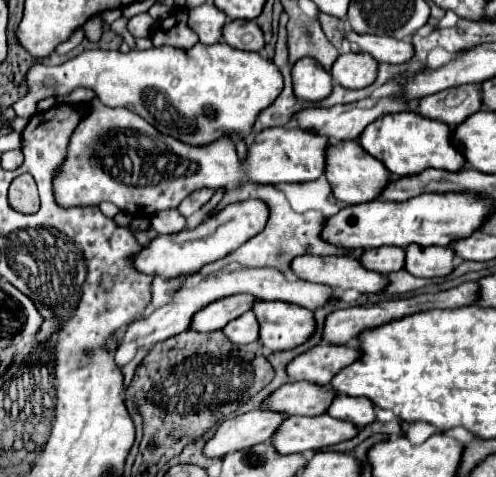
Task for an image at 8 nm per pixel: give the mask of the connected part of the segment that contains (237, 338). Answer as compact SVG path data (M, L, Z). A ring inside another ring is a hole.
M252 311L244 313L244 317L236 319L236 321L230 321L226 327L224 327L224 333L228 339L232 339L234 343L254 343L258 341L260 337L260 325L258 325L258 319Z

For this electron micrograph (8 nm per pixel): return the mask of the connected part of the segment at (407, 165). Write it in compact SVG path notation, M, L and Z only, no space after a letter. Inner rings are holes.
M414 111L386 115L370 123L360 135L362 147L376 159L380 159L394 177L410 177L424 169L442 169L442 171L462 171L464 155L452 143L452 129L428 117L422 117Z

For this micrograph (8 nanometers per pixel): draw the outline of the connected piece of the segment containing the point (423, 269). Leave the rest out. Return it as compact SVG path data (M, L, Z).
M410 245L406 249L406 271L414 277L446 277L454 271L456 253L440 247L420 249L420 245Z

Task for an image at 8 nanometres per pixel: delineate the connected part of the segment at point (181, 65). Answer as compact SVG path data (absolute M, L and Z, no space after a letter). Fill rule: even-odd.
M196 43L188 51L172 47L130 53L92 49L58 67L36 63L28 73L28 95L16 101L12 109L18 117L30 119L36 113L36 101L42 97L58 97L76 87L88 87L104 105L126 107L160 133L186 145L204 147L222 137L246 139L256 117L282 93L282 83L282 73L270 59L254 51L236 51L226 43Z

